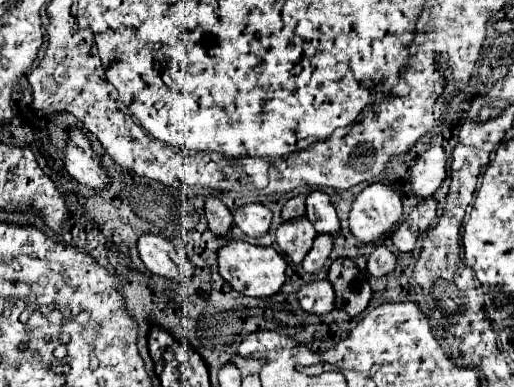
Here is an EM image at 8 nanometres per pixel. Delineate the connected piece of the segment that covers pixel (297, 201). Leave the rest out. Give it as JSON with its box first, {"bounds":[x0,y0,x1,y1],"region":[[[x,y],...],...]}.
{"bounds":[281,195,307,221],"region":[[[297,195],[287,201],[285,209],[281,211],[281,217],[283,217],[283,221],[293,221],[297,217],[303,217],[305,211],[307,211],[305,209],[305,195]]]}

